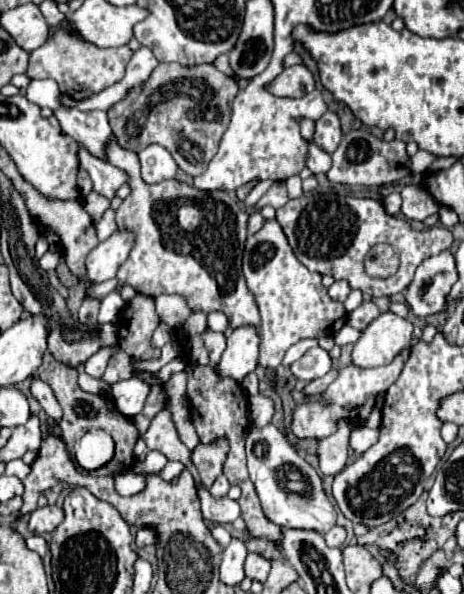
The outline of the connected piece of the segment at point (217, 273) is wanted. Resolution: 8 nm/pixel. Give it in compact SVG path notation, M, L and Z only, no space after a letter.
M116 140L110 144L108 162L130 172L132 186L132 194L126 196L116 210L118 228L134 234L134 248L116 276L120 284L130 284L136 292L152 298L160 294L182 294L194 312L224 312L232 330L240 326L260 328L254 296L250 296L242 276L248 212L242 212L242 206L224 190L202 192L178 180L164 180L152 186L146 184L140 178L138 156L120 148Z

